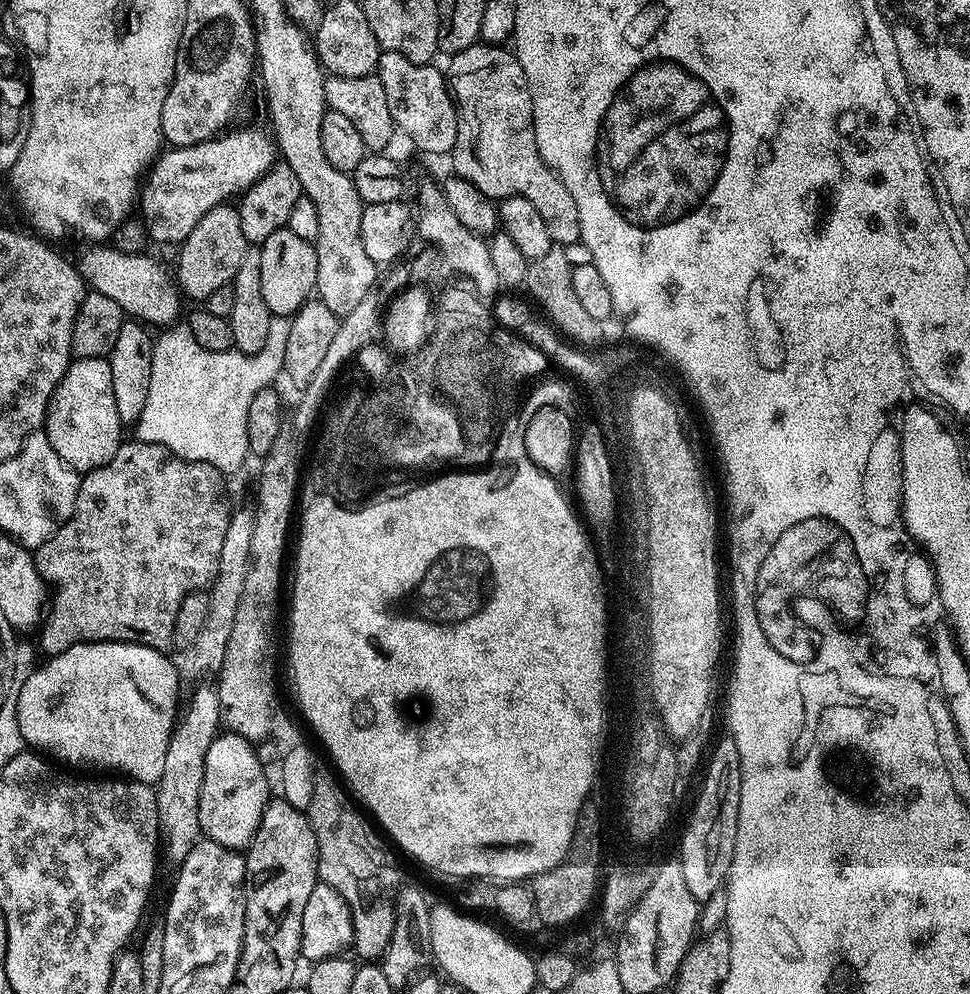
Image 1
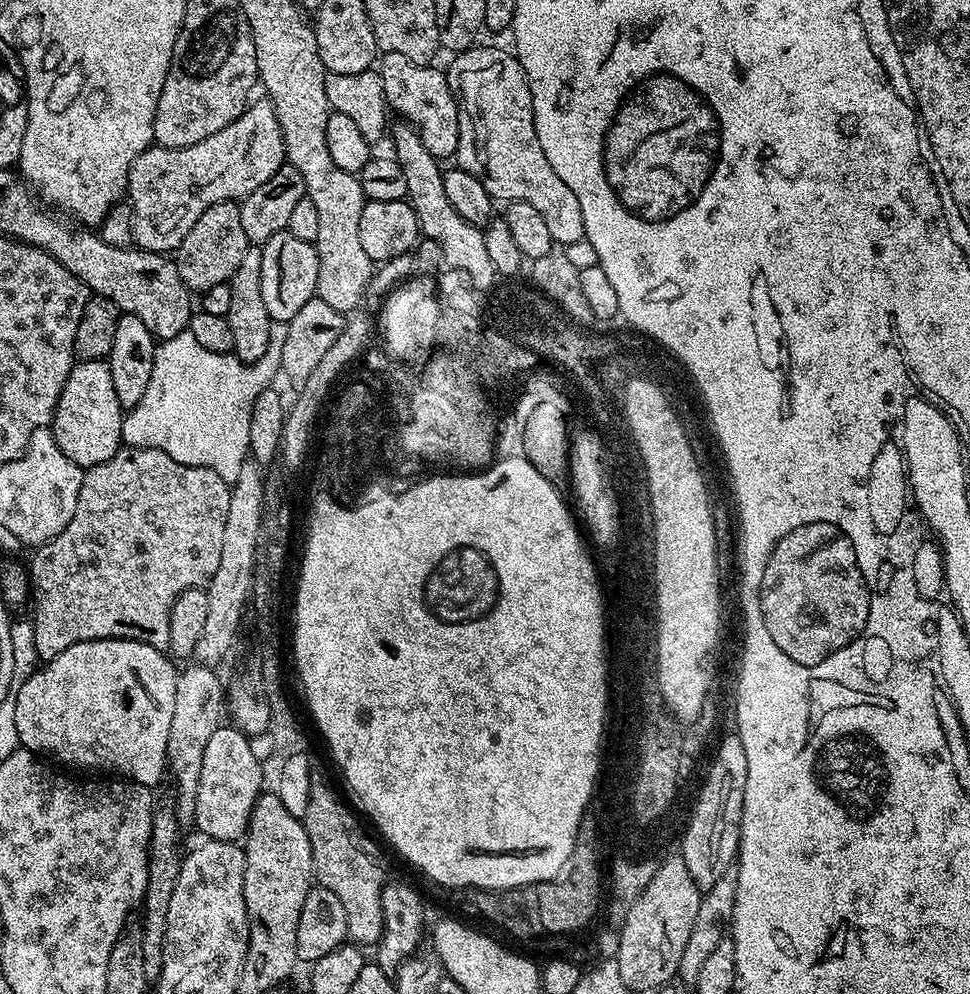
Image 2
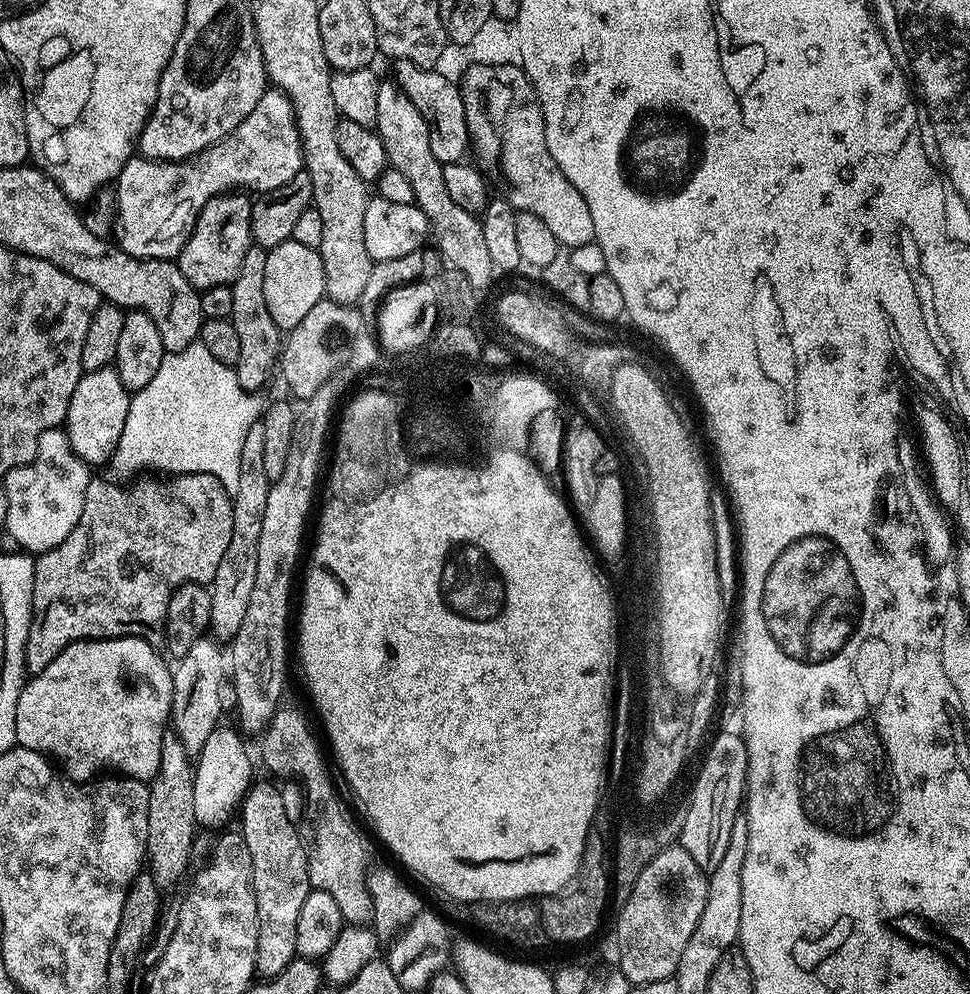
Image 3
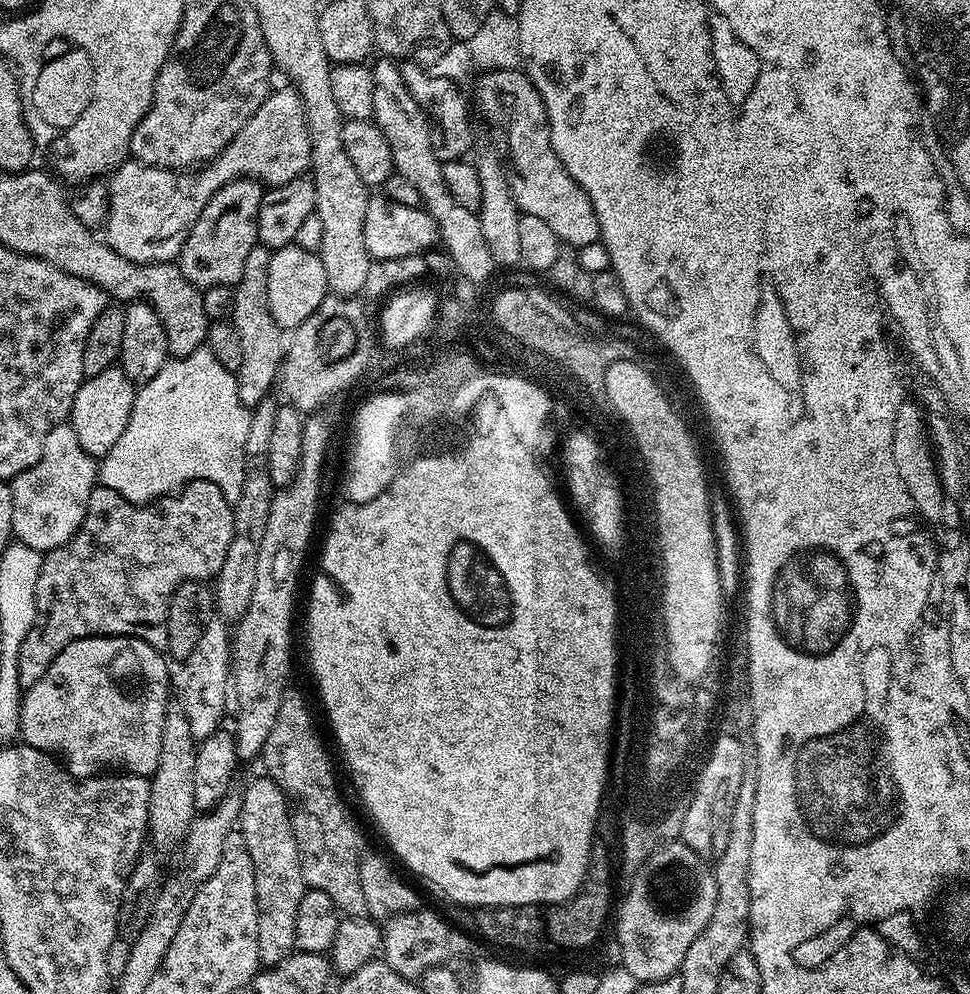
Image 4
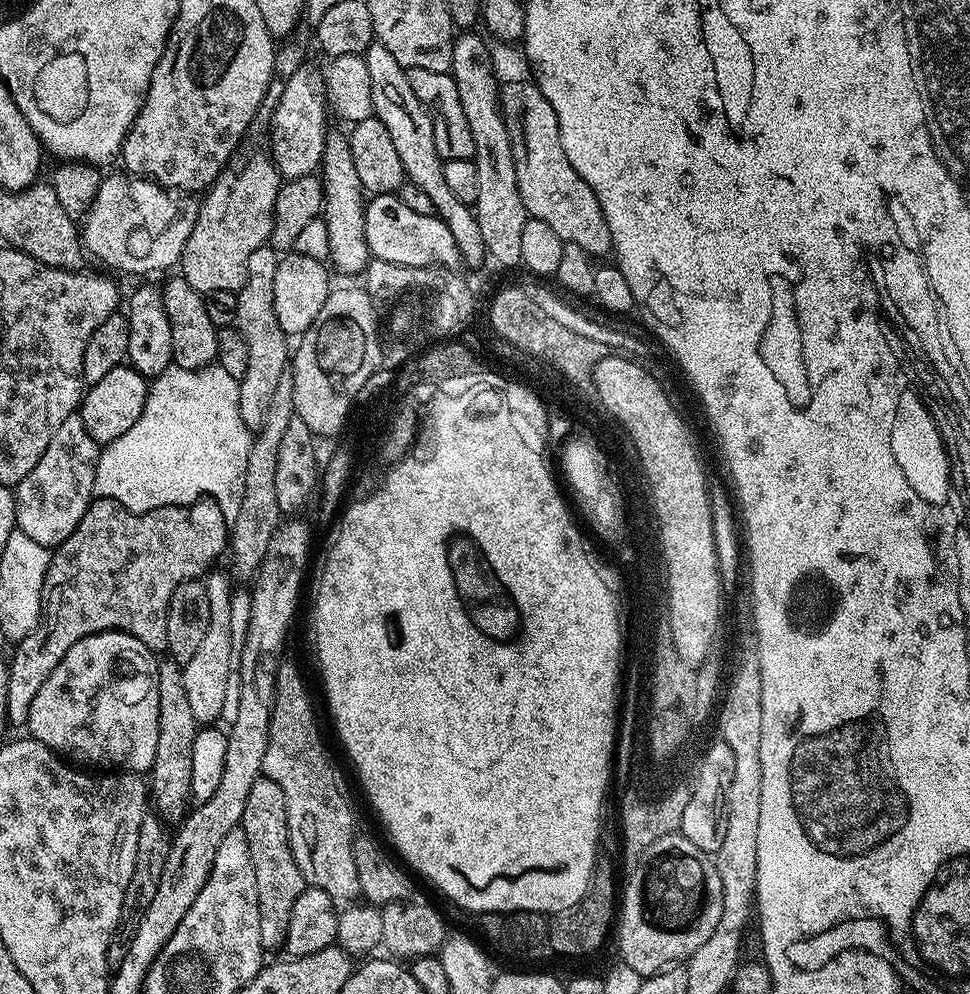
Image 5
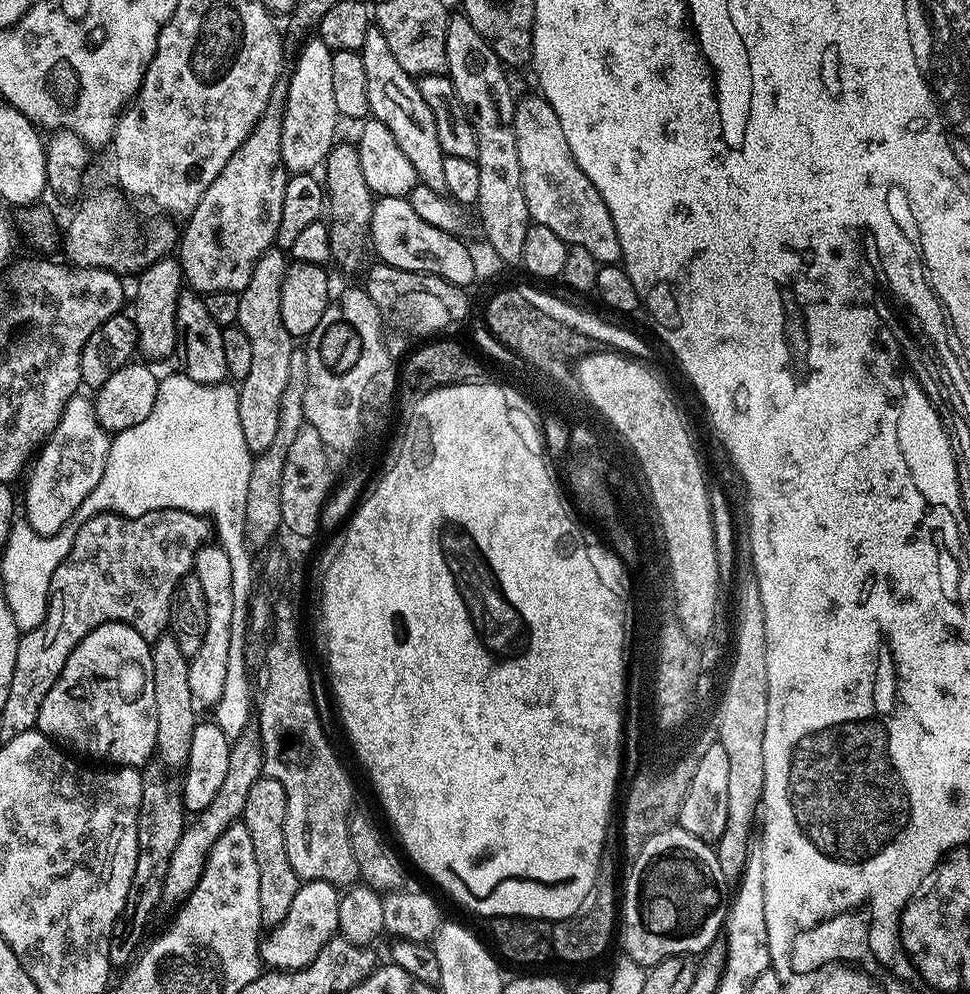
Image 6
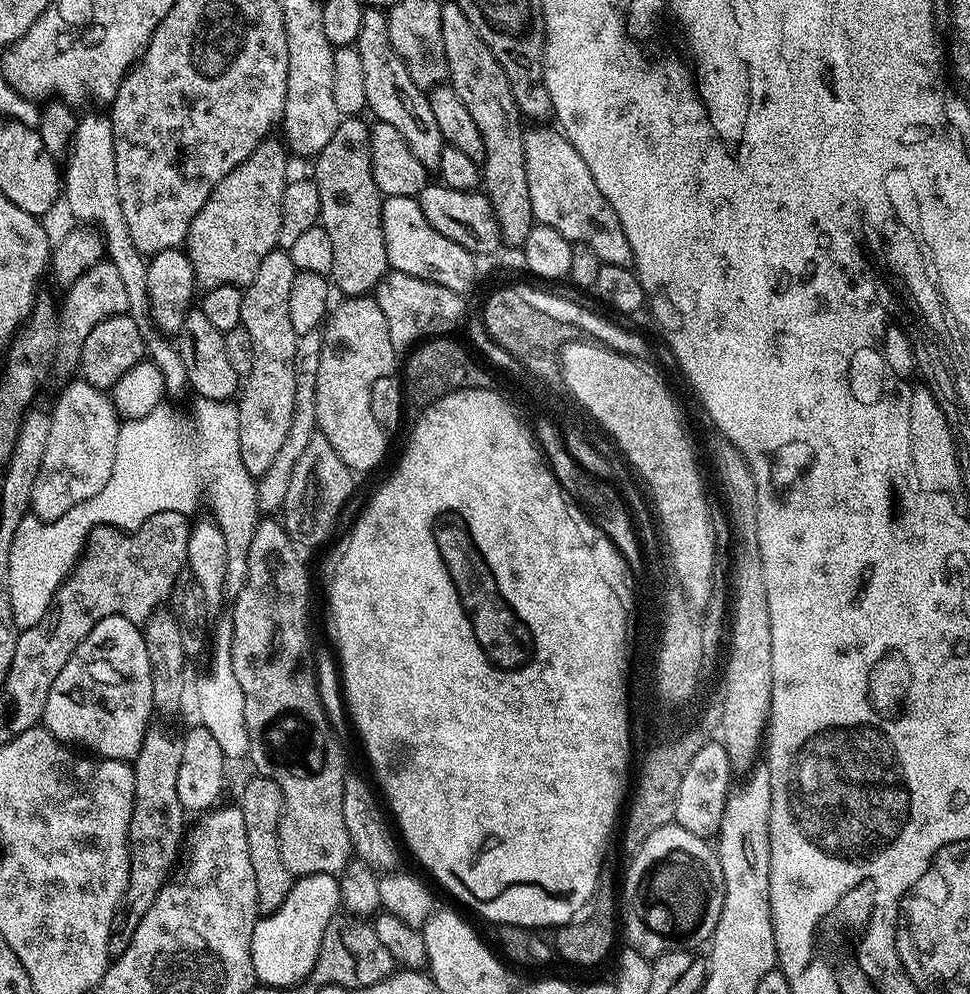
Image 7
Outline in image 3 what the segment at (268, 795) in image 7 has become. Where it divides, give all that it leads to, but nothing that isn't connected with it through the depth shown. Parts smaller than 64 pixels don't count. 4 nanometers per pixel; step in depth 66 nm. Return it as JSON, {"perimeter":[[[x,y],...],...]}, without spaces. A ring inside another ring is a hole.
{"perimeter":[[[253,783],[245,796],[242,805],[242,816],[244,812],[244,828],[242,827],[242,835],[246,846],[250,850],[250,858],[252,859],[252,889],[256,891],[256,909],[258,910],[258,926],[256,927],[256,970],[255,975],[260,978],[271,978],[282,974],[282,970],[286,970],[286,966],[291,960],[297,959],[296,951],[296,931],[298,930],[298,913],[302,911],[302,902],[306,902],[309,892],[313,891],[312,883],[308,877],[308,850],[306,847],[305,837],[302,835],[301,829],[294,825],[293,817],[286,814],[286,806],[282,806],[282,794],[277,785]]]}

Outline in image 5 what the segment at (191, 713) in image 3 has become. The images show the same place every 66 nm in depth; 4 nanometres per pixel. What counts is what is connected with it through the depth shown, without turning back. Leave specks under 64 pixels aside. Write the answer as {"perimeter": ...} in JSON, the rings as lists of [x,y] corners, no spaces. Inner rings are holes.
{"perimeter":[[[212,570],[203,577],[206,586],[206,595],[210,597],[210,626],[206,629],[202,643],[198,645],[198,651],[194,654],[194,658],[190,658],[190,662],[183,664],[184,669],[184,685],[186,686],[186,699],[190,702],[190,711],[194,713],[197,725],[212,726],[217,723],[216,720],[224,712],[224,707],[229,707],[230,693],[228,684],[234,680],[234,643],[231,636],[230,610],[231,600],[234,595],[234,580],[227,571],[216,572]]]}

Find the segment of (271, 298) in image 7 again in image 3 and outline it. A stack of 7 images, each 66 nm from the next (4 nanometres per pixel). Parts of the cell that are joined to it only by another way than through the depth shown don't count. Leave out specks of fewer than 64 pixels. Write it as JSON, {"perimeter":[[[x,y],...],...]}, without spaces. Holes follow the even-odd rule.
{"perimeter":[[[251,247],[246,250],[246,258],[242,258],[242,270],[238,270],[238,278],[230,285],[234,294],[234,310],[231,314],[231,322],[234,331],[238,333],[238,343],[240,347],[240,357],[234,365],[238,382],[249,390],[260,390],[268,380],[268,375],[273,375],[280,359],[280,349],[282,347],[282,329],[270,318],[270,309],[266,307],[266,258],[268,249]]]}

